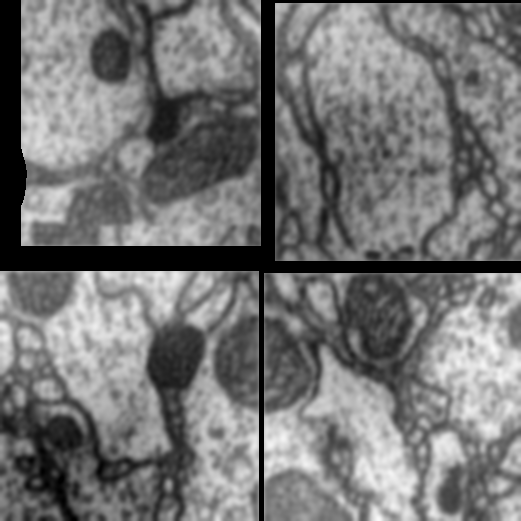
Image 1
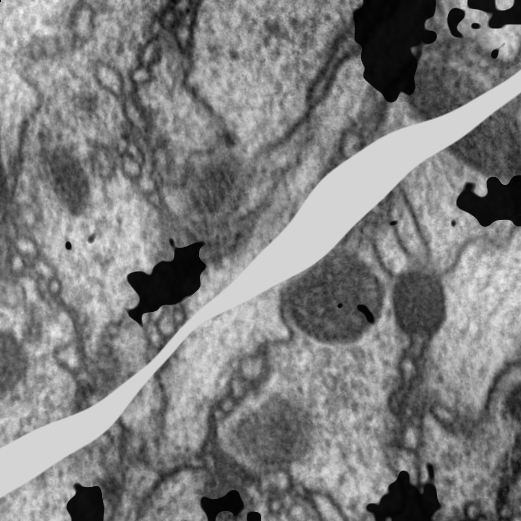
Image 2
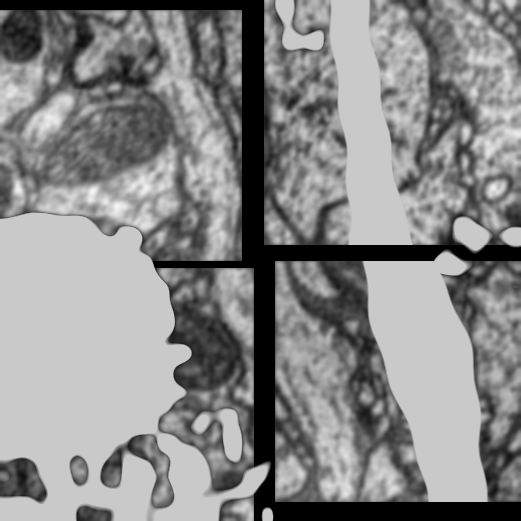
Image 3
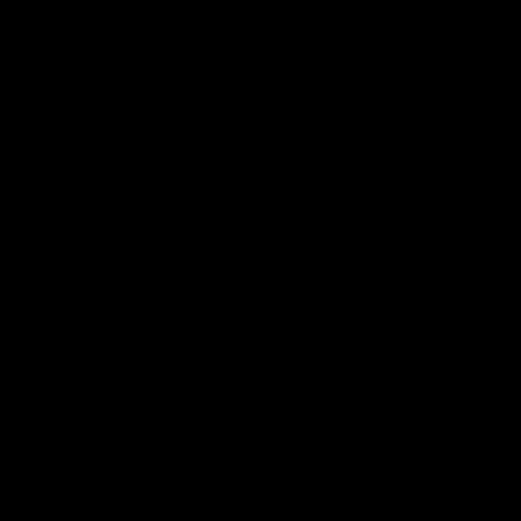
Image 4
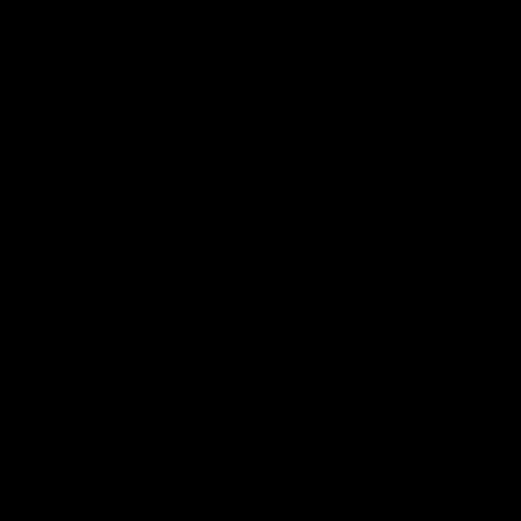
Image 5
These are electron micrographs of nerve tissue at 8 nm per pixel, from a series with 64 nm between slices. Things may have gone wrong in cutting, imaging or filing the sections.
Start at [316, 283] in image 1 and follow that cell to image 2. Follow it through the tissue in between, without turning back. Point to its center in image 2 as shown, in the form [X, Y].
[259, 186]

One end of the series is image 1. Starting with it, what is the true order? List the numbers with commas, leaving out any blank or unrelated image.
1, 2, 3

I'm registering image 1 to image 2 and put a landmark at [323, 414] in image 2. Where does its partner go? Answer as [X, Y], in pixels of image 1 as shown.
[252, 482]

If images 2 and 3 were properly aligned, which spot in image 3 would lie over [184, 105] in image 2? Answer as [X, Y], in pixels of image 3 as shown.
[422, 196]

